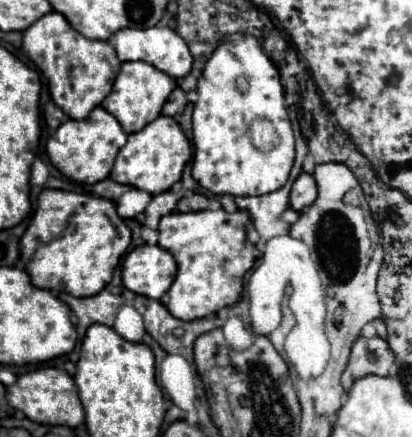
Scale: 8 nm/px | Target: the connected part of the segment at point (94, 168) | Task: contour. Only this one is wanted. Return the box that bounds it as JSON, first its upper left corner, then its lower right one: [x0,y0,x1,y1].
[46,106,128,184]

